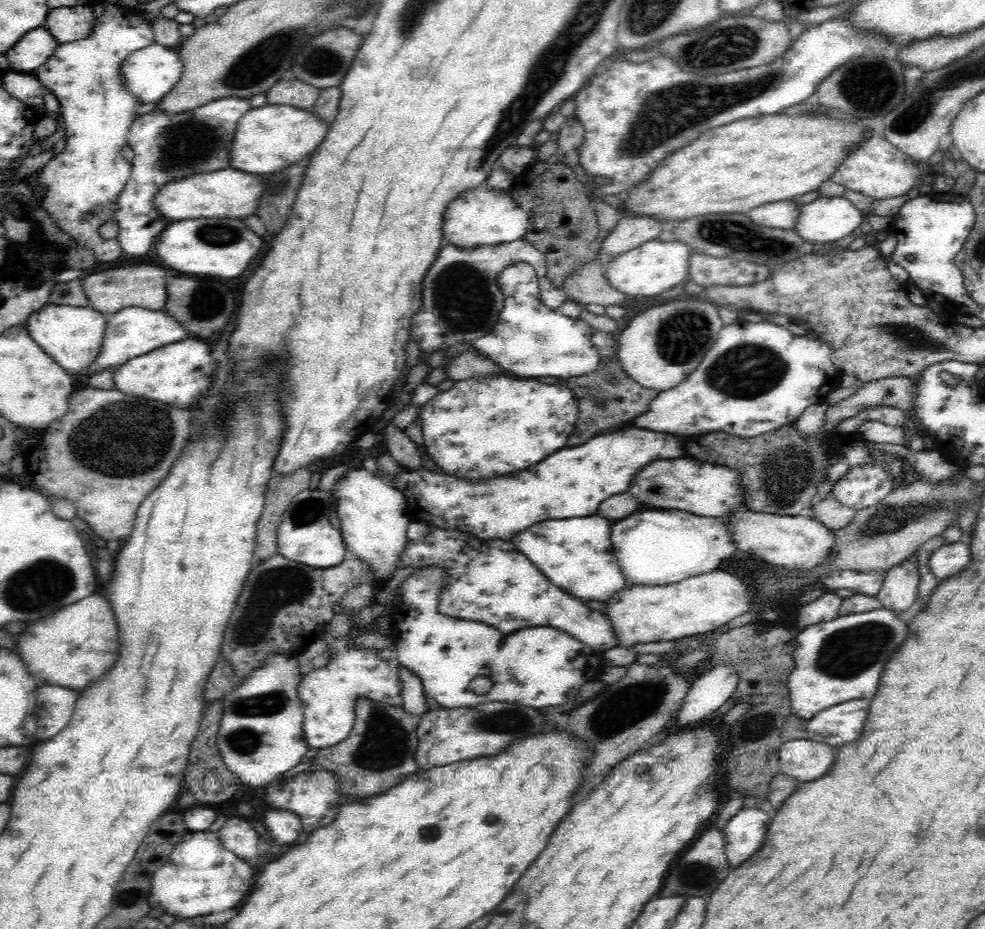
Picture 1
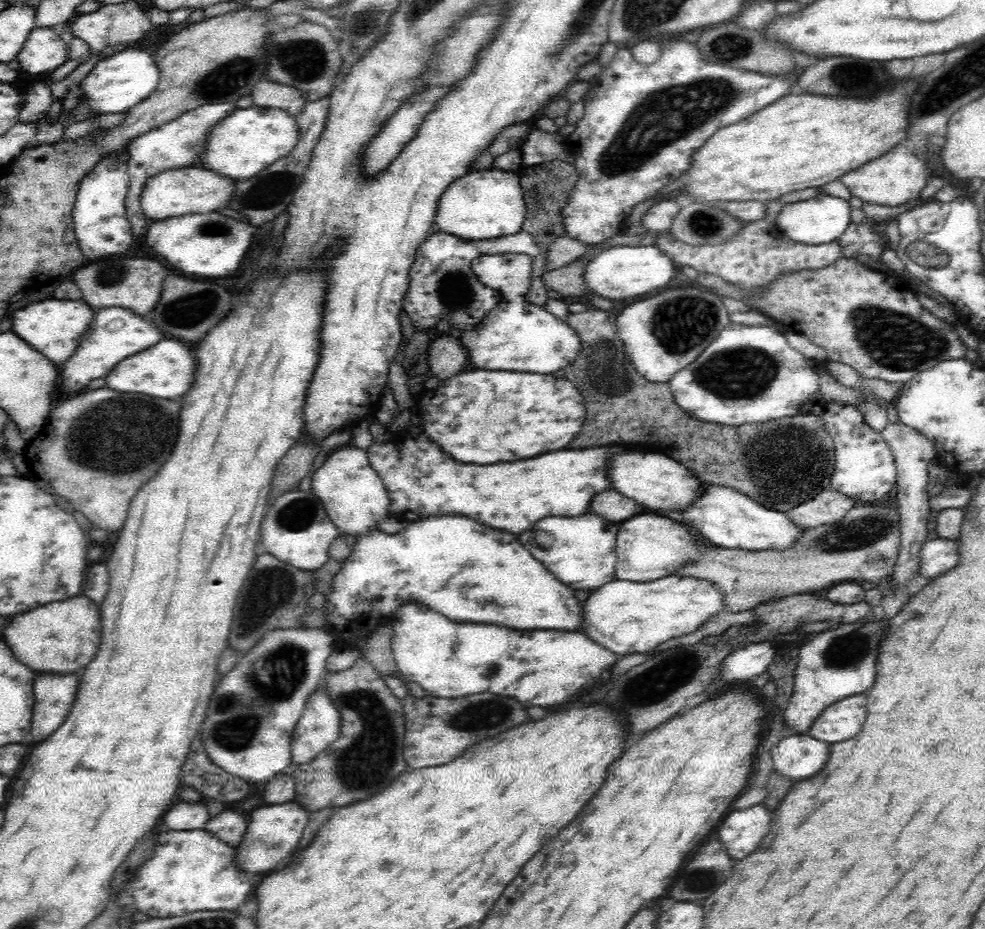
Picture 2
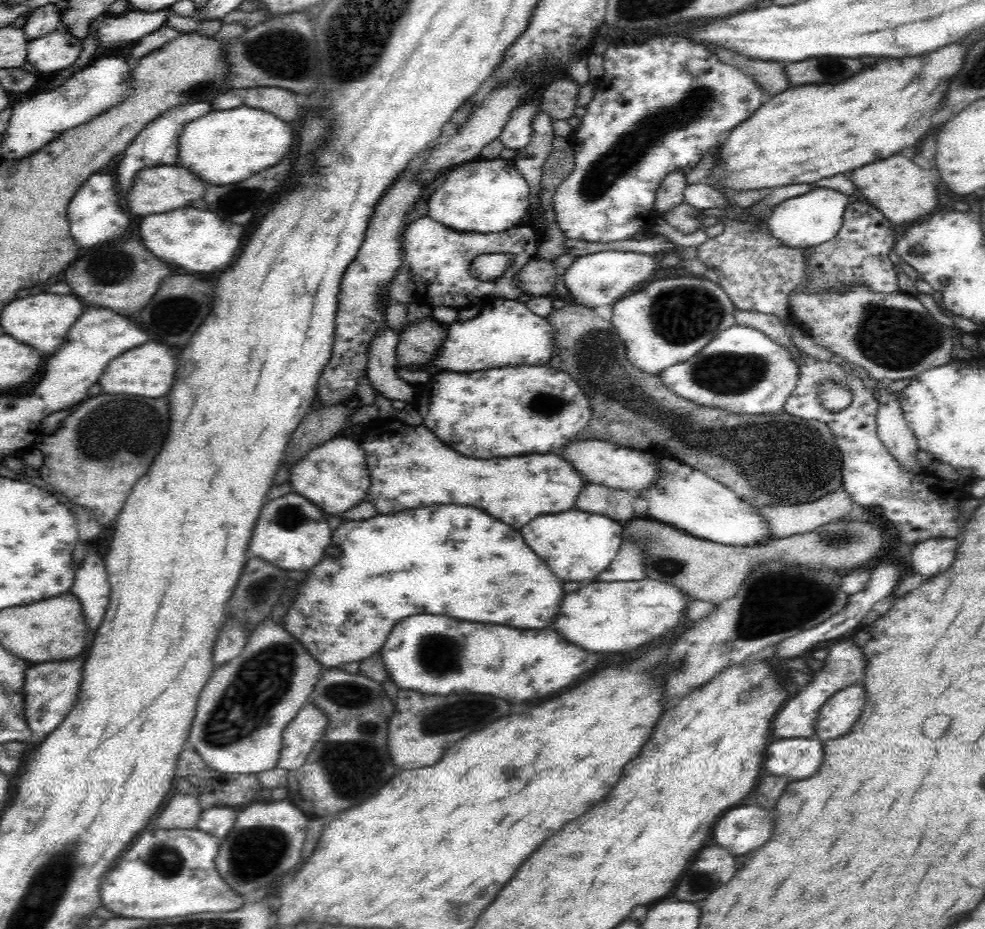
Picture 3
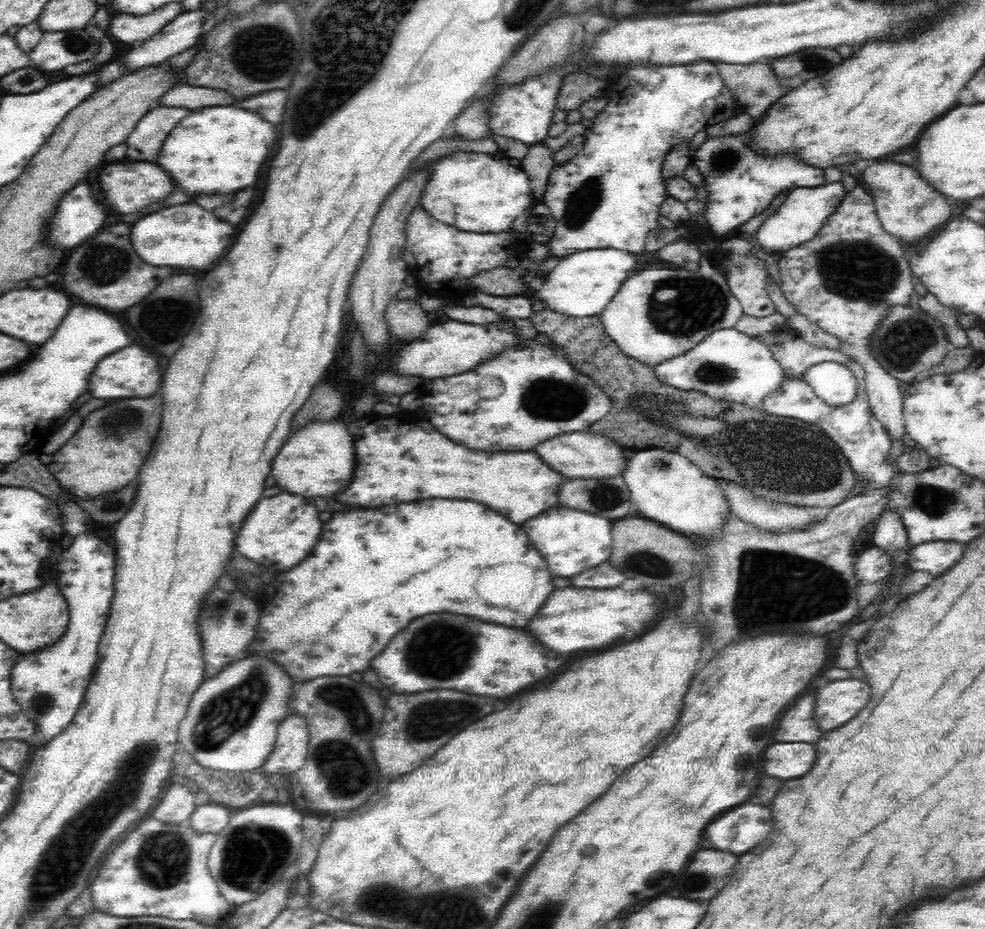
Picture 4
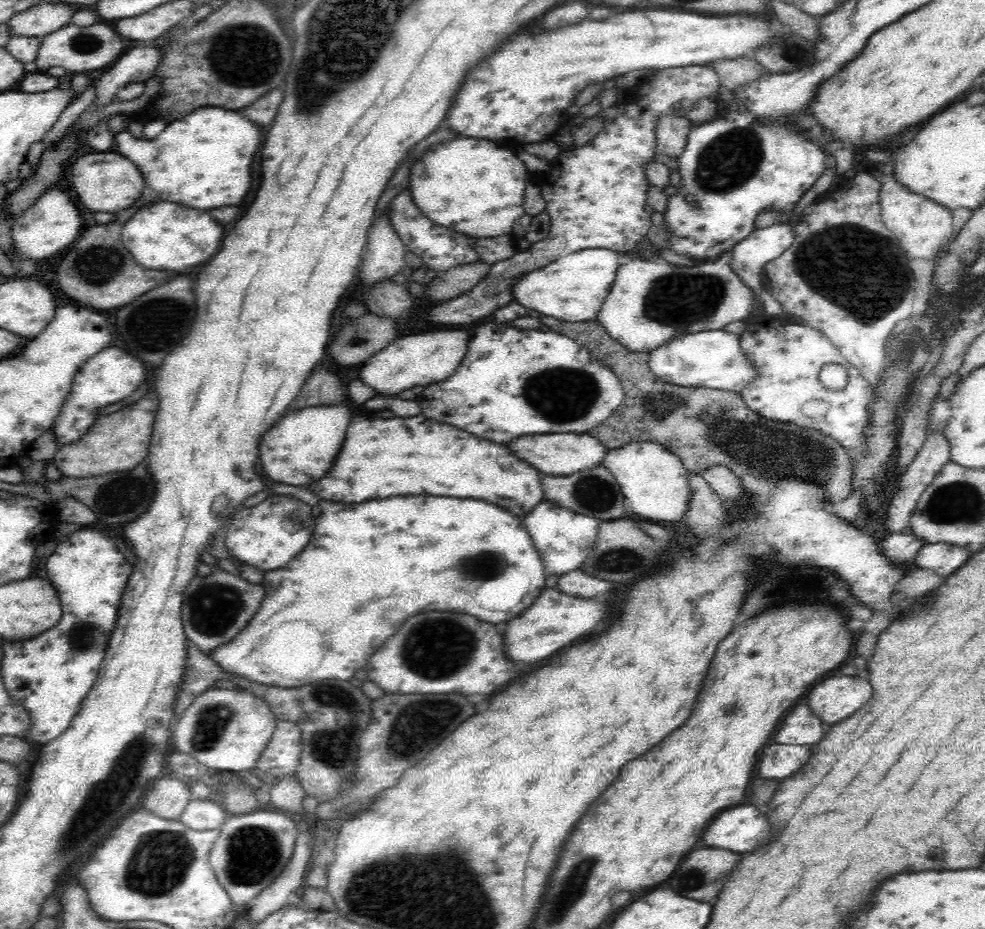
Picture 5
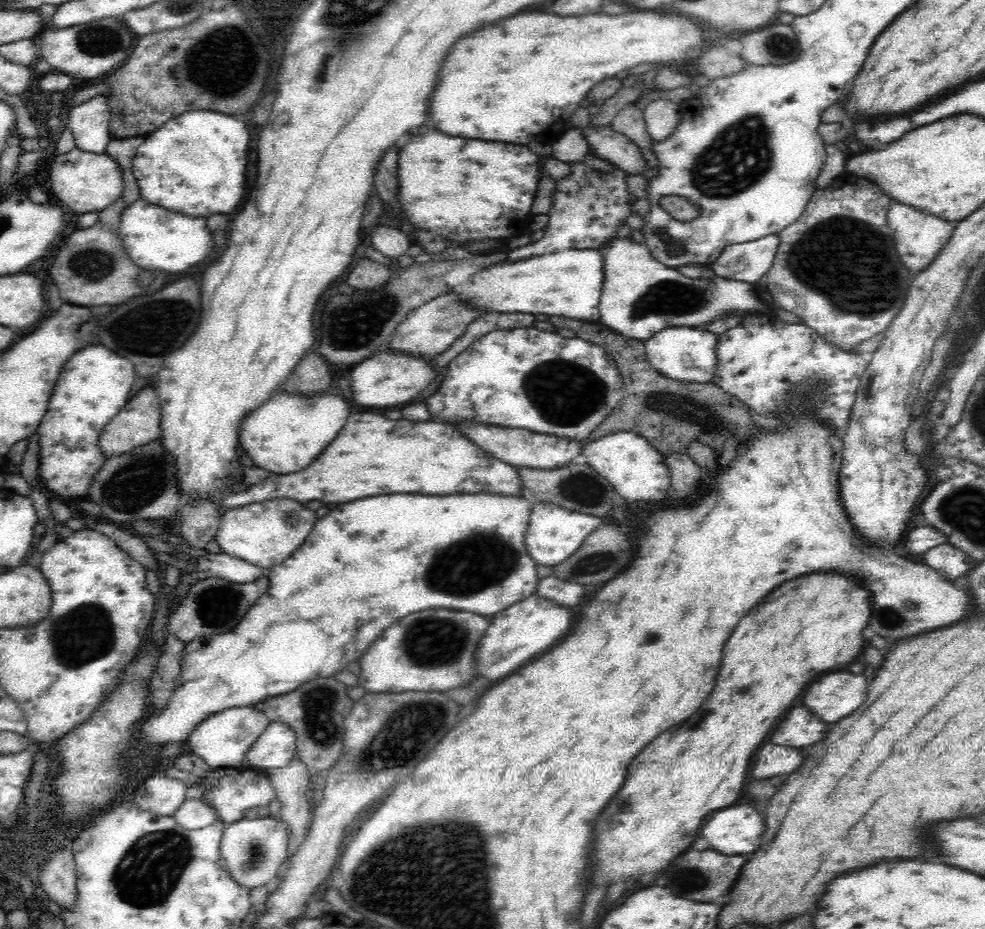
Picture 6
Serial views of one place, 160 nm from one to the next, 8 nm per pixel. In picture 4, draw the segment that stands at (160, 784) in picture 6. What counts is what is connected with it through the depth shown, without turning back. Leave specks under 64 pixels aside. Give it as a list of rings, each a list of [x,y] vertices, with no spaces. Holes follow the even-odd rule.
[[[172,784],[160,796],[156,808],[152,808],[152,816],[167,825],[187,825],[199,801],[196,800],[196,792],[188,792],[180,784]]]

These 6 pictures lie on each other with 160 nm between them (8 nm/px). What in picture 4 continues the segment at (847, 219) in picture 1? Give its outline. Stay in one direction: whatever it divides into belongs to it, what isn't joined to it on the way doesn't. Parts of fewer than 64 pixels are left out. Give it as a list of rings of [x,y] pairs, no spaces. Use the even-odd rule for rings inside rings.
[[[840,182],[825,183],[814,188],[802,187],[788,191],[781,205],[771,214],[755,233],[756,240],[761,246],[761,251],[770,255],[779,251],[787,251],[803,242],[812,240],[824,223],[836,212],[845,197],[846,190]]]

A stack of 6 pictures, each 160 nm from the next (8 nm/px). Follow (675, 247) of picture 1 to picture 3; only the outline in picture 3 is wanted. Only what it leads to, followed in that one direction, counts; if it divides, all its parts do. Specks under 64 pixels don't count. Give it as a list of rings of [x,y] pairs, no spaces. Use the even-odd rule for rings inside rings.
[[[606,250],[579,256],[568,270],[562,274],[566,288],[572,294],[574,304],[598,308],[598,306],[613,305],[622,297],[632,293],[632,290],[640,288],[646,280],[654,280],[656,264],[660,262],[655,255],[637,252],[624,252],[618,250]]]

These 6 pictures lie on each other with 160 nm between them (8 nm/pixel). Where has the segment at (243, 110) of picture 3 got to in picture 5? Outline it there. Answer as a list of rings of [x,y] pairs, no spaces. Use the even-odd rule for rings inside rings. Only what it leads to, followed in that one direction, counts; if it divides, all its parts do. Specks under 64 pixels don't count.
[[[206,106],[190,112],[182,119],[172,121],[168,130],[163,130],[158,138],[144,140],[136,138],[136,133],[131,129],[121,132],[115,136],[115,151],[131,160],[138,170],[142,172],[146,184],[164,200],[178,202],[190,208],[216,208],[216,206],[236,206],[244,200],[244,196],[250,190],[250,166],[254,160],[254,154],[258,152],[262,144],[260,130],[256,124],[246,120],[234,110],[224,110],[216,106]]]

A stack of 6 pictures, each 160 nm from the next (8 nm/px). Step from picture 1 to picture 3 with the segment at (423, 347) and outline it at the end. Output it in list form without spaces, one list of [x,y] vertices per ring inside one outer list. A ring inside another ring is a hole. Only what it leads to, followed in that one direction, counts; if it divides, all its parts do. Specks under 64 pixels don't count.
[[[429,216],[412,221],[404,230],[406,270],[414,283],[416,300],[430,307],[448,306],[456,312],[478,305],[484,306],[495,298],[508,298],[509,301],[524,300],[525,292],[518,286],[517,274],[530,261],[539,258],[540,234],[531,225],[520,224],[501,233],[467,233],[446,228]],[[480,254],[511,254],[511,267],[497,280],[482,282],[469,273],[472,258]]]

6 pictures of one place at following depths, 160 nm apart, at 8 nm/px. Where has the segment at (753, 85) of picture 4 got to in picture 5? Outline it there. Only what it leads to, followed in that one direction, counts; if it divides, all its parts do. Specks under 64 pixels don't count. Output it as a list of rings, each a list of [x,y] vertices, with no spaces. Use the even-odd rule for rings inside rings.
[[[746,58],[716,60],[716,62],[712,62],[710,65],[718,74],[721,86],[728,88],[733,94],[735,94],[736,89],[756,82],[762,74],[766,73],[758,62],[746,60]]]

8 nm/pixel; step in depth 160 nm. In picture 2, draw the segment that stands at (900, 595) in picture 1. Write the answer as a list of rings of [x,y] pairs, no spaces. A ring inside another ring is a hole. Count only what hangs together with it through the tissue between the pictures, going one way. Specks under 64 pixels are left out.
[[[902,422],[895,425],[888,423],[881,435],[890,447],[897,466],[895,489],[898,490],[901,546],[898,559],[893,566],[892,573],[889,575],[888,582],[886,582],[886,587],[897,594],[897,592],[904,593],[908,584],[920,576],[920,552],[922,552],[922,545],[929,542],[930,532],[928,520],[930,506],[928,505],[929,497],[926,492],[926,484],[928,484],[927,470],[930,460],[935,458],[937,454],[935,444],[932,441]]]

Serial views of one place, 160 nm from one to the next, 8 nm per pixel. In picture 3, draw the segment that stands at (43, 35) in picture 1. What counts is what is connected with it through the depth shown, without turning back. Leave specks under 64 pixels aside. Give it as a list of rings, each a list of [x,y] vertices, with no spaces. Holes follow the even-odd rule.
[[[59,29],[34,38],[27,44],[27,62],[40,72],[61,72],[72,66],[83,48],[83,42]]]

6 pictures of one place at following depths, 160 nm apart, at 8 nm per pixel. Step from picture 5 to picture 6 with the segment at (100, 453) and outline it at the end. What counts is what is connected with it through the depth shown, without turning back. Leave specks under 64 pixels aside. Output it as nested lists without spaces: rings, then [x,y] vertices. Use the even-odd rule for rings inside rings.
[[[143,388],[129,400],[124,408],[108,421],[98,438],[98,447],[104,460],[132,452],[139,446],[152,443],[160,437],[160,401],[154,388]]]

